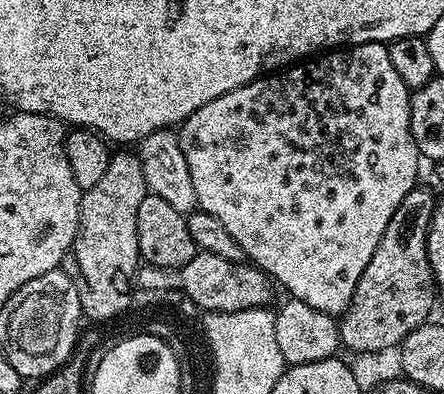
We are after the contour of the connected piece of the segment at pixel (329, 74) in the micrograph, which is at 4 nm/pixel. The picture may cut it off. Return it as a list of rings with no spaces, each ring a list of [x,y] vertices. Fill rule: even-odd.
[[[354,43],[346,46],[344,49],[333,49],[328,53],[321,53],[316,57],[309,57],[304,61],[298,61],[284,68],[280,73],[266,73],[261,78],[253,79],[239,89],[231,89],[231,93],[223,93],[223,97],[215,97],[215,101],[207,101],[207,105],[203,105],[203,109],[195,109],[195,113],[191,113],[191,117],[187,117],[185,122],[180,124],[179,127],[179,138],[181,148],[183,149],[183,157],[187,157],[187,169],[191,169],[191,182],[195,185],[195,197],[197,198],[198,208],[211,213],[211,217],[219,217],[219,222],[222,223],[223,229],[227,229],[227,233],[231,233],[231,237],[235,237],[239,249],[243,249],[245,259],[252,263],[254,267],[260,267],[278,288],[286,287],[290,291],[288,294],[292,298],[311,305],[311,309],[319,309],[319,313],[327,313],[334,317],[344,315],[345,310],[347,310],[353,300],[355,285],[359,285],[359,277],[363,277],[363,269],[367,269],[367,261],[371,261],[371,253],[375,253],[375,249],[387,229],[387,221],[391,221],[391,213],[395,213],[395,209],[399,209],[403,197],[407,197],[407,193],[418,186],[417,163],[419,164],[419,156],[415,141],[411,137],[410,94],[409,87],[403,85],[402,79],[399,78],[399,73],[395,73],[395,69],[391,66],[391,57],[389,56],[389,49],[386,44]]]

